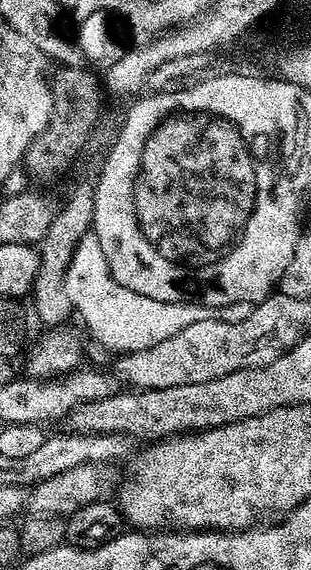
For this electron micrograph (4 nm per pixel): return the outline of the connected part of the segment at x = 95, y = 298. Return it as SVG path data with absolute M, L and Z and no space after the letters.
M92 234L77 243L71 262L65 269L64 282L67 298L73 303L73 312L81 315L86 330L112 354L151 350L151 346L159 346L159 342L179 334L179 330L195 322L239 322L251 315L255 307L251 302L235 302L222 308L204 308L201 304L159 302L155 298L135 294L135 290L127 290L127 286L119 286L119 282L115 282L107 266L107 254L103 254L99 238Z

